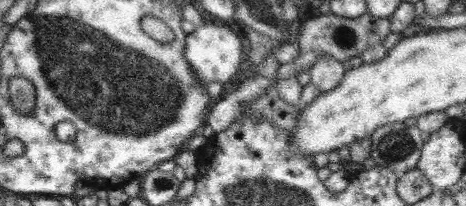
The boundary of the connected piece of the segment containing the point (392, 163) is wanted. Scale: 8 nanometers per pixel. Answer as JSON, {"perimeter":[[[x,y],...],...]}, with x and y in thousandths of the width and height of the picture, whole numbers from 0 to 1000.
{"perimeter":[[[863,587],[811,617],[792,670],[798,782],[852,850],[893,816],[910,694],[903,650],[897,612],[871,612]]]}

